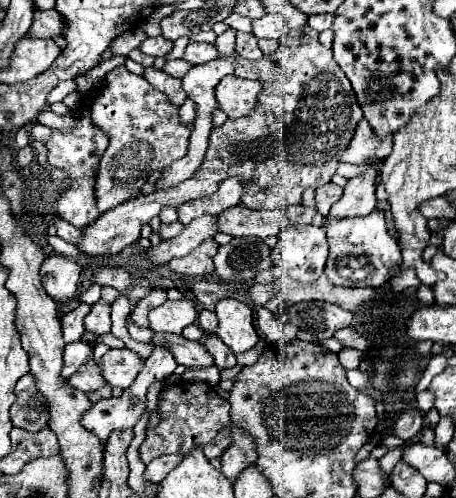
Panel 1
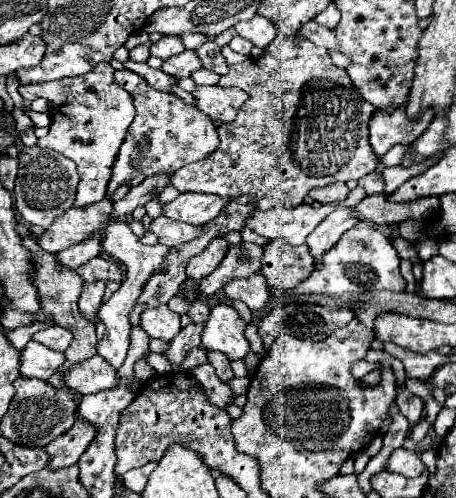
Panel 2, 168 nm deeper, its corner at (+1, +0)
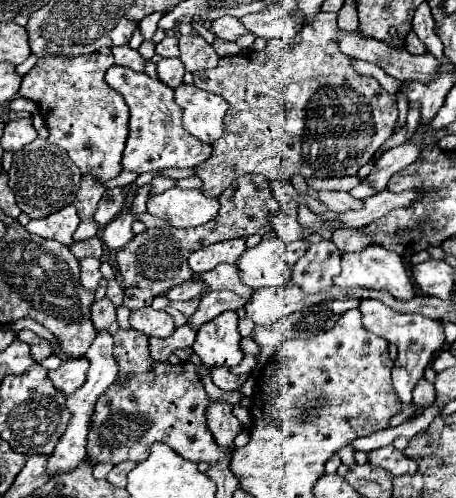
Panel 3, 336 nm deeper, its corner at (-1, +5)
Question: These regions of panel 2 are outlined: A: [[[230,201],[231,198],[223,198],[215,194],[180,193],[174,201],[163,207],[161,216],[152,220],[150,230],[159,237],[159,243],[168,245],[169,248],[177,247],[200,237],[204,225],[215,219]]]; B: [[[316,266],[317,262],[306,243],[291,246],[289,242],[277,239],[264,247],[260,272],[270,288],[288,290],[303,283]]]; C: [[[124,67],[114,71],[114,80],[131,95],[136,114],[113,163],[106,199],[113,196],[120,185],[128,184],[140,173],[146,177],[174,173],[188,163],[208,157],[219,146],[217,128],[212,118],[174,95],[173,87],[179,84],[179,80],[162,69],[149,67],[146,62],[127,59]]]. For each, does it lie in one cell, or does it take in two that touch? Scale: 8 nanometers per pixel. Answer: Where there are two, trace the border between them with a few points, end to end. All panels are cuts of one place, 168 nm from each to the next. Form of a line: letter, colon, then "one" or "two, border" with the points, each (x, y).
A: two, border (162, 213), (164, 216), (184, 221), (191, 225), (203, 226)
B: one
C: two, border (125, 68), (132, 70), (158, 90), (172, 93)

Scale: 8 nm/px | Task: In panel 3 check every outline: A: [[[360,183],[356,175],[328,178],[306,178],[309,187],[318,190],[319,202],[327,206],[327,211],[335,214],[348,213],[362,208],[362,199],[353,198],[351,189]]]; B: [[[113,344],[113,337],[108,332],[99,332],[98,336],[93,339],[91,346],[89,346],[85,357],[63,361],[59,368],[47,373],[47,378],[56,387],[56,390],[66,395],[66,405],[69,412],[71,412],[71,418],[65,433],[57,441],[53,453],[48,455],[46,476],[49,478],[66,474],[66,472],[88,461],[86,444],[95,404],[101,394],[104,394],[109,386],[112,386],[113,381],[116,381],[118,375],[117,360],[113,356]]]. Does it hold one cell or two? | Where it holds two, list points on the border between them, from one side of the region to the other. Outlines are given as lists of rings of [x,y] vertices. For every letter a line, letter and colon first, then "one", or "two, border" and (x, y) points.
A: two, border (319, 191), (321, 189), (329, 189), (349, 192)
B: two, border (83, 357), (88, 361), (84, 382), (66, 395)

